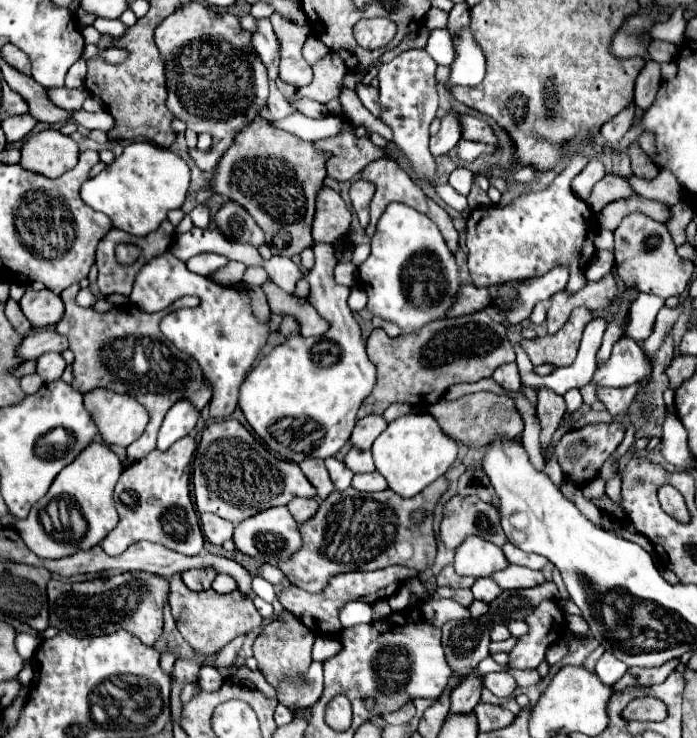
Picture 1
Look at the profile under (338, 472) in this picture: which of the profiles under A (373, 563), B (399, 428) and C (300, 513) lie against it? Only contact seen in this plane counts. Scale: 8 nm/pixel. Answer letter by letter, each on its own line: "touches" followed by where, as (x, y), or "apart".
A: touches (342, 490)
B: apart
C: apart

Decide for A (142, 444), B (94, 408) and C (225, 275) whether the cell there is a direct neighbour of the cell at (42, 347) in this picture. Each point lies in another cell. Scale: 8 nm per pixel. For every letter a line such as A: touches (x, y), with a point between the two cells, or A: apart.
A: touches (63, 336)
B: apart
C: apart

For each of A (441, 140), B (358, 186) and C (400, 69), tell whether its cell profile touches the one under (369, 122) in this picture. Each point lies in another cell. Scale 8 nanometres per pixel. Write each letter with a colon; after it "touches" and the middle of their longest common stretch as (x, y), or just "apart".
A: apart
B: apart
C: touches (387, 127)

